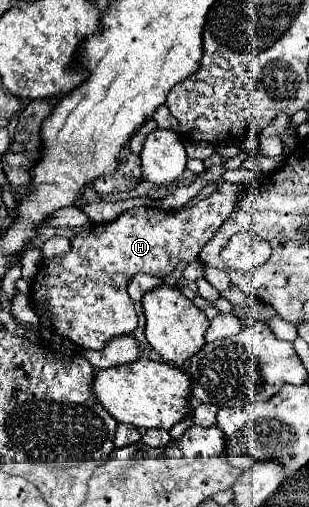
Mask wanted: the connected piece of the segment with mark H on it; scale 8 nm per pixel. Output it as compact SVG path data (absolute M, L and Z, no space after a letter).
M218 183L218 191L212 193L208 199L202 199L194 205L194 209L178 209L178 211L162 211L162 209L148 209L148 207L134 207L124 211L118 219L110 223L98 223L90 229L84 229L78 237L72 239L72 249L68 255L56 261L42 263L38 275L30 287L30 301L34 309L50 319L50 327L60 335L70 339L82 349L96 349L100 351L108 339L116 335L134 333L138 327L134 303L126 291L126 283L132 275L145 273L166 277L180 261L192 263L196 261L200 249L212 239L216 229L228 219L228 215L238 207L244 191L240 185L232 183Z

